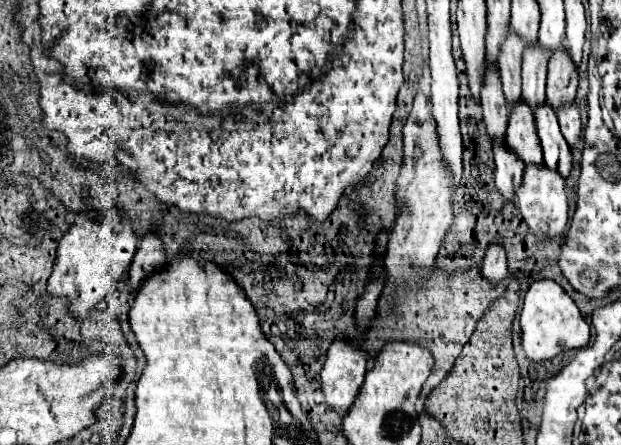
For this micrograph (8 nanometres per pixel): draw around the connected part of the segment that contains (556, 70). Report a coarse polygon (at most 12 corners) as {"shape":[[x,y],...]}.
{"shape":[[564,46],[548,62],[548,104],[574,102],[578,68]]}

